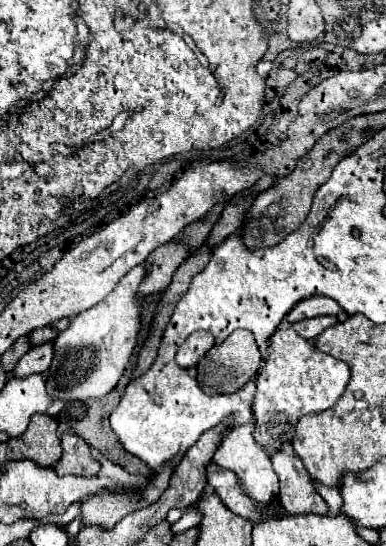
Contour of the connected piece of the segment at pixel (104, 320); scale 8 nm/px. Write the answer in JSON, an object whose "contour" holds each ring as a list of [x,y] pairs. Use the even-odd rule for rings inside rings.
{"contour":[[[144,266],[132,268],[102,302],[84,310],[76,318],[72,318],[68,328],[58,334],[58,338],[54,340],[54,360],[46,372],[46,390],[50,398],[58,398],[58,400],[100,398],[118,384],[132,356],[132,350],[136,346],[138,332],[140,332],[140,306],[136,302],[136,292],[138,292],[142,278],[144,278]]]}

